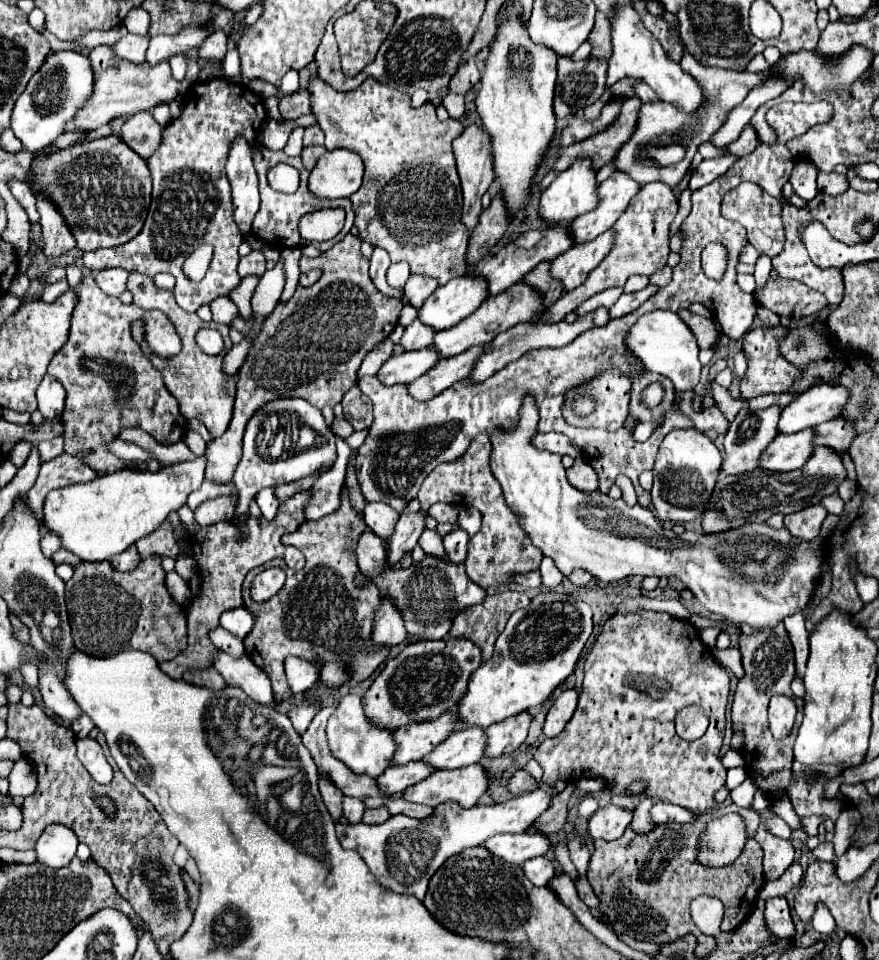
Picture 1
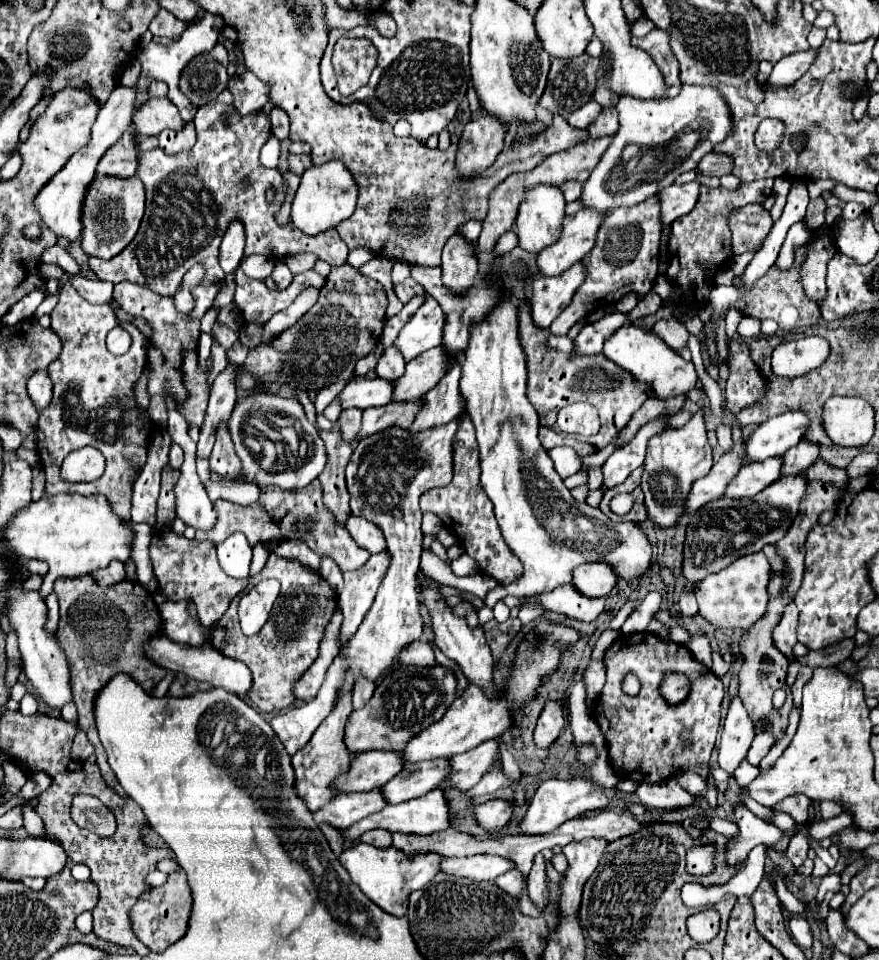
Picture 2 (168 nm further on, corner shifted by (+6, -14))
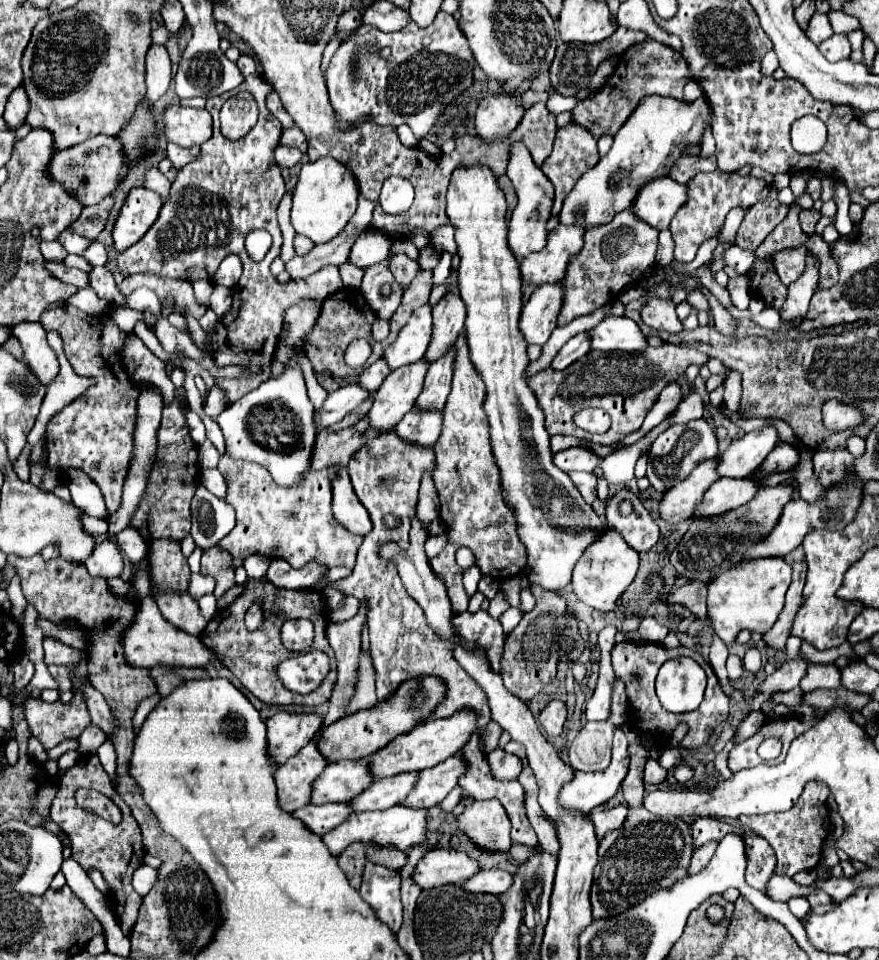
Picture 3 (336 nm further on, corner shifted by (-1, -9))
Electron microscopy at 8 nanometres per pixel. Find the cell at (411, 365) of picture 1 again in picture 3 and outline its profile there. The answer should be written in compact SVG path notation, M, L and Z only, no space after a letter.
M355 384L341 386L335 392L329 392L323 406L315 410L315 428L323 430L343 420L345 414L349 414L353 408L357 408L361 402L365 402L371 394L365 390L359 390Z

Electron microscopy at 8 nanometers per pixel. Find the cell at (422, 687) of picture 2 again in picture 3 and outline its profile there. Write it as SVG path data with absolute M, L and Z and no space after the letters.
M423 678L423 682L405 682L399 686L399 694L395 694L391 702L383 702L383 706L377 704L375 710L359 710L359 714L339 718L329 726L323 726L317 748L327 762L369 758L399 734L413 730L415 722L419 722L419 718L423 718L423 714L427 714L427 710L431 710L439 698L443 698L443 684L435 682L433 678Z

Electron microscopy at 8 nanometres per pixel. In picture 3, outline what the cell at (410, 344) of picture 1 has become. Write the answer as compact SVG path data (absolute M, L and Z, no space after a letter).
M377 360L377 362L371 364L369 368L365 368L365 370L357 376L355 382L357 382L363 390L367 390L367 392L377 392L379 386L381 386L381 382L383 382L383 378L387 378L389 372L391 372L391 370L389 370L387 362Z

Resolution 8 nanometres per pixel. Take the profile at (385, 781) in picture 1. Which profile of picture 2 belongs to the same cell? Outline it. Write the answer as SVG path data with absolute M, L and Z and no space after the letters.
M372 789L364 793L340 793L332 803L314 813L314 821L332 823L336 829L346 829L356 821L380 811L386 807L382 789Z

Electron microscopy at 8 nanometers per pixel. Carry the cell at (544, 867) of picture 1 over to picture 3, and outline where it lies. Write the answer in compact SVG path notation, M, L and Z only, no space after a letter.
M485 870L467 878L461 888L469 894L503 894L511 886L511 874L503 870Z

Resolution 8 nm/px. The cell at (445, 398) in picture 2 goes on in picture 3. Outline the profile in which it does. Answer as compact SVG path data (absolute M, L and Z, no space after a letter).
M407 412L393 432L405 442L411 442L421 448L433 448L439 438L441 422L443 422L443 414Z

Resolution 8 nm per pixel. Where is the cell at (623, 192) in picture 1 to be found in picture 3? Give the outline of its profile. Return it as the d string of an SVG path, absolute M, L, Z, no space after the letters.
M557 226L547 236L547 246L541 252L529 254L519 262L523 284L543 286L563 278L567 258L583 248L583 228Z

